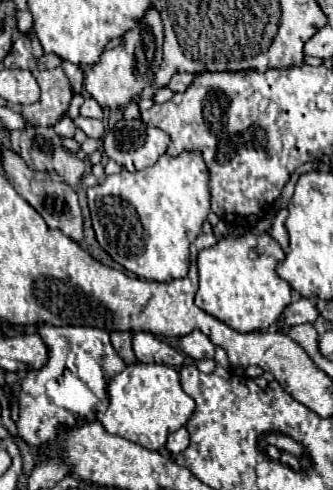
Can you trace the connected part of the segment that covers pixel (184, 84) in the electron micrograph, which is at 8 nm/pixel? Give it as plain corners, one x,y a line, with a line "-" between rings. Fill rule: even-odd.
175,73
167,87
169,87
171,91
185,91
185,89
193,83
193,79
195,79
193,73

